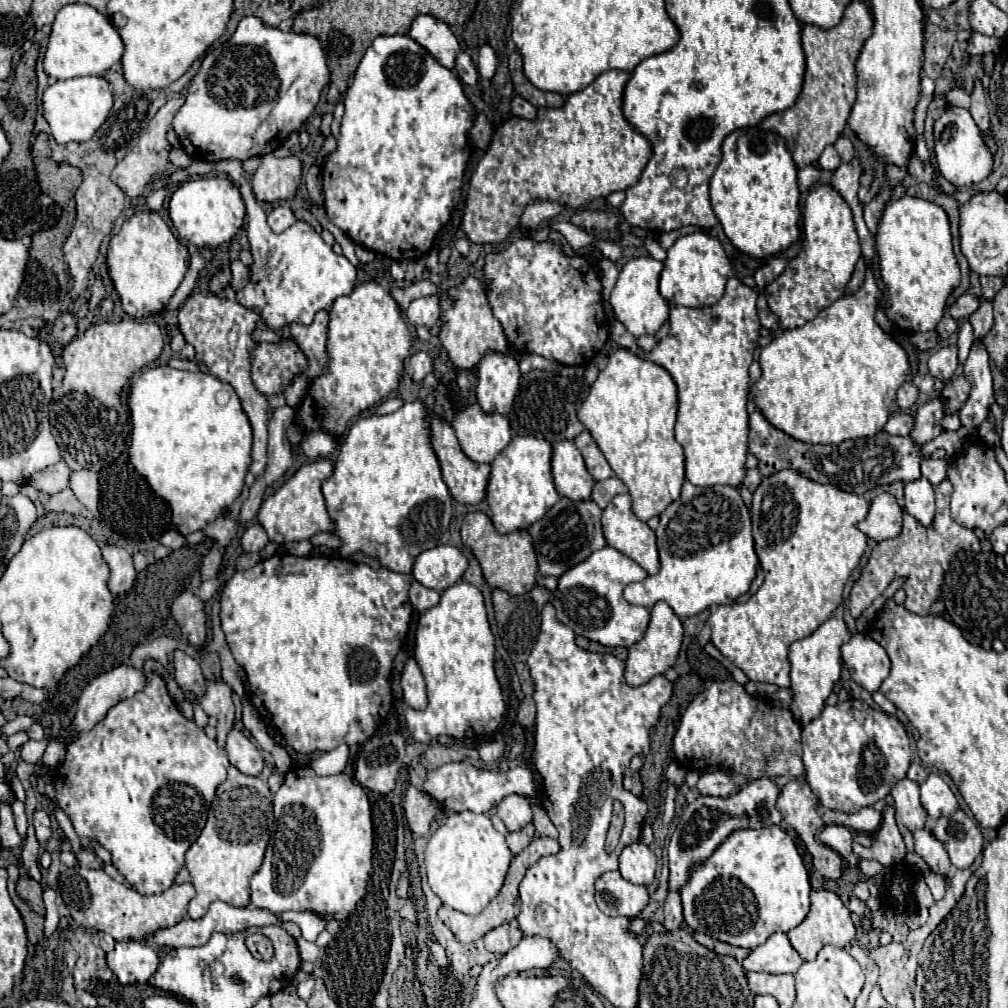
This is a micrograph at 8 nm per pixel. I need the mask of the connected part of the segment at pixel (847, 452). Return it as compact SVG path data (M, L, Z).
M756 410L750 416L750 434L748 434L748 450L758 458L758 470L762 476L770 476L780 470L794 470L800 476L808 476L808 480L816 480L818 484L834 484L844 492L864 494L874 486L892 484L896 480L910 482L920 478L920 454L918 446L910 438L890 436L886 432L878 432L872 438L846 440L838 446L818 446L794 440L792 436L776 430L766 418Z

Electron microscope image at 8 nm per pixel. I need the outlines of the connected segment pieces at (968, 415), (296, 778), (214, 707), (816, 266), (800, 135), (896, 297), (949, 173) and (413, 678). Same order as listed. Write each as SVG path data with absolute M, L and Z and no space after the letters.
M980 340L972 342L970 356L964 364L964 374L966 380L970 382L970 398L960 410L960 420L962 426L976 428L980 422L988 416L988 406L994 402L992 398L992 374L988 366L988 352Z
M296 768L296 770L286 772L282 788L274 794L274 818L276 818L276 832L274 832L272 840L268 842L266 856L264 856L264 862L262 862L260 870L250 880L250 888L252 888L250 904L256 906L256 908L270 910L274 914L284 912L284 910L296 910L296 912L306 912L308 910L308 912L314 912L314 914L322 916L324 920L330 920L330 918L346 918L356 908L356 904L364 898L368 876L370 876L370 868L372 868L372 846L374 846L374 840L372 840L370 802L368 802L366 790L358 782L354 782L348 774L334 774L334 776L322 778L322 776L316 776L316 772L310 770L310 768Z
M206 680L206 692L198 700L200 706L208 716L218 718L218 740L224 742L228 730L234 722L234 702L232 702L232 688L224 680Z
M830 186L812 190L804 202L804 244L796 258L792 258L786 270L764 288L764 298L770 312L778 318L780 330L800 328L818 312L828 308L840 296L854 272L856 262L862 256L858 234L854 228L852 212L844 198Z
M850 2L844 10L840 24L830 30L820 30L816 26L802 28L802 48L806 54L806 74L802 92L792 108L770 114L762 120L764 130L772 130L786 140L796 168L806 168L816 162L822 150L834 144L836 138L842 134L856 100L854 64L870 34L872 16L864 2Z
M904 196L890 202L882 210L874 240L880 276L886 286L880 300L884 314L900 330L934 330L944 316L946 298L960 284L960 270L952 252L952 236L946 212L934 202Z
M948 106L934 124L934 156L938 172L954 186L978 184L992 172L992 154L984 146L976 122L966 108Z
M408 658L404 662L402 670L402 690L404 690L404 700L408 706L422 710L426 706L426 684L420 666L416 664L414 658Z

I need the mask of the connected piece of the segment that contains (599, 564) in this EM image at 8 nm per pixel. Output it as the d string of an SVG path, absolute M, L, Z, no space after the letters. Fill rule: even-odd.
M604 546L592 552L588 560L576 564L558 578L558 586L552 592L552 606L556 608L556 620L572 628L576 636L584 636L602 646L632 646L638 642L648 626L650 610L642 606L632 606L622 598L622 590L632 580L646 578L646 572L630 558L618 550Z

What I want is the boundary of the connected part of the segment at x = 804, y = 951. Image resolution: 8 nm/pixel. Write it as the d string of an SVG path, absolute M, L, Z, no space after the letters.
M816 890L810 894L810 900L812 900L812 906L810 906L810 912L808 916L804 918L802 924L798 924L796 928L792 928L788 932L788 938L790 938L790 944L792 948L800 954L802 960L814 960L818 950L824 946L824 944L834 944L834 946L846 946L850 944L850 940L856 936L856 926L852 924L850 920L850 910L842 904L842 900L834 894L834 892L828 892L828 890Z

